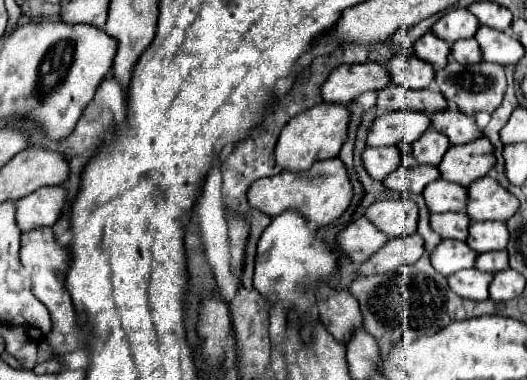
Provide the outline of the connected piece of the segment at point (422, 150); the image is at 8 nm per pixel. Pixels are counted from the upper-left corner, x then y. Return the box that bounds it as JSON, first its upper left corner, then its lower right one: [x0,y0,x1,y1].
[397,128,450,166]

